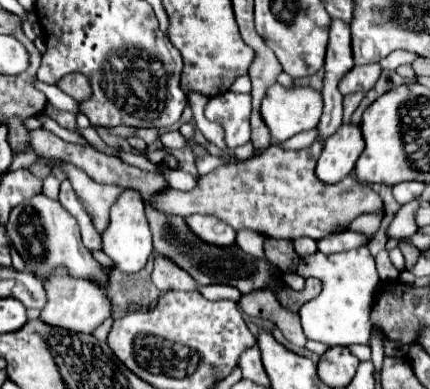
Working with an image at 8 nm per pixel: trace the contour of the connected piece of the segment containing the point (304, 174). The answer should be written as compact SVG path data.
M318 141L300 151L282 151L274 145L254 159L238 165L224 165L202 175L192 191L164 187L154 193L150 201L164 215L214 215L236 231L252 229L276 239L298 239L306 235L316 241L344 231L358 215L382 211L382 197L352 177L334 185L322 185L318 181L314 167L320 147Z

